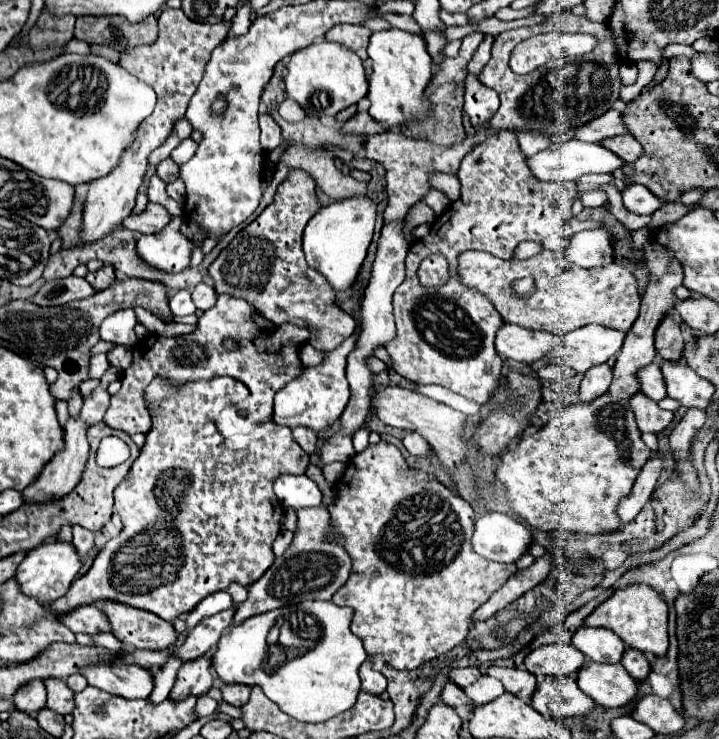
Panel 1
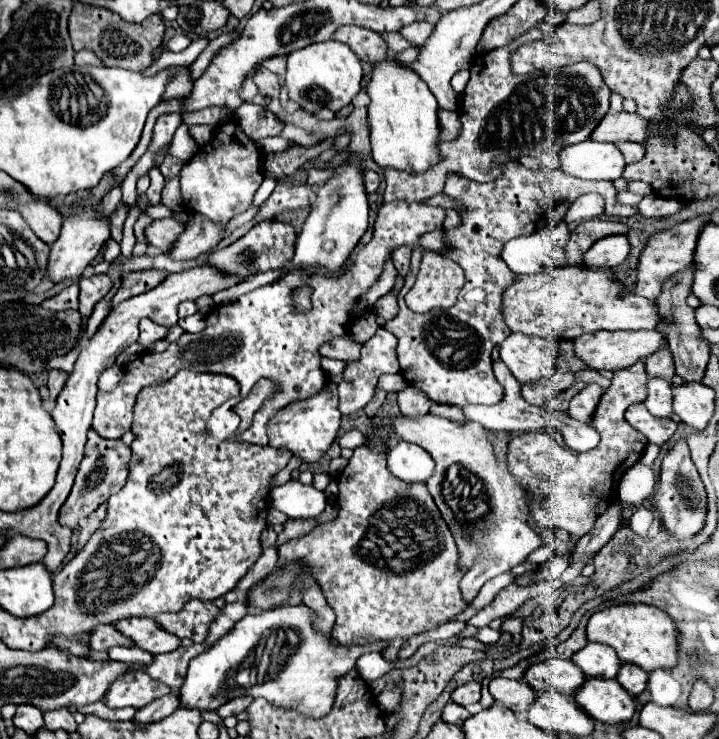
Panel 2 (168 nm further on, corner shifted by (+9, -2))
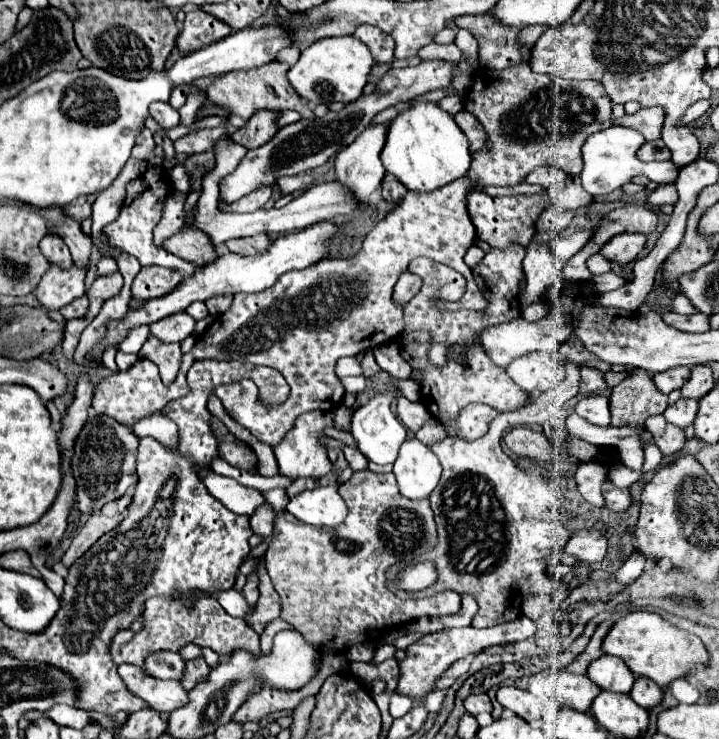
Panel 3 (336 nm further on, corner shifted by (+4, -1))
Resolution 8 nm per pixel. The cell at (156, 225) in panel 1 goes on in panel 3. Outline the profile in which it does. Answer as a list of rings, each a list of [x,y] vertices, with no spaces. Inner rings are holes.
[[[190,227],[180,229],[176,235],[168,237],[164,241],[164,249],[172,255],[182,257],[184,261],[192,261],[196,265],[208,263],[210,259],[216,259],[216,251],[210,243],[210,239],[206,239],[206,233]]]

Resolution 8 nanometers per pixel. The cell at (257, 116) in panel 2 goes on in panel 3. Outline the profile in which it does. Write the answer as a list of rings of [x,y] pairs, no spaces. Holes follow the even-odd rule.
[[[284,109],[284,111],[278,111],[278,113],[280,113],[280,117],[278,117],[278,121],[276,121],[278,129],[282,129],[282,127],[286,127],[286,125],[290,125],[290,123],[300,121],[300,115],[298,115],[296,111],[288,111],[288,109]]]

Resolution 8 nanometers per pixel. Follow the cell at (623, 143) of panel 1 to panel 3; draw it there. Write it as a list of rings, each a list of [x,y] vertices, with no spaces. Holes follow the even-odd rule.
[[[656,139],[656,141],[650,141],[650,143],[644,143],[638,151],[636,151],[638,159],[644,161],[644,163],[650,163],[650,161],[666,161],[670,159],[670,149],[662,143],[662,139]]]

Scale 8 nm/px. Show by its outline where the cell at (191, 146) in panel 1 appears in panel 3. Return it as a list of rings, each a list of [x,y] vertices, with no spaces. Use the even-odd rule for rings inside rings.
[[[190,95],[186,105],[180,107],[180,125],[184,127],[192,127],[196,123],[196,117],[198,117],[198,109],[202,105],[204,97],[202,95]]]

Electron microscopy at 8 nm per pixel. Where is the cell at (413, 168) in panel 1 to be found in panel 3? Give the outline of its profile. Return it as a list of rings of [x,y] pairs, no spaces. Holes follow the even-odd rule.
[[[520,61],[504,71],[478,71],[466,91],[464,109],[478,119],[488,135],[486,147],[472,153],[472,165],[464,175],[476,189],[488,185],[514,187],[522,183],[532,169],[542,165],[554,165],[568,175],[580,173],[580,147],[588,135],[612,125],[612,101],[602,83],[594,79],[562,79],[562,87],[558,87],[554,77],[534,73],[528,61]]]

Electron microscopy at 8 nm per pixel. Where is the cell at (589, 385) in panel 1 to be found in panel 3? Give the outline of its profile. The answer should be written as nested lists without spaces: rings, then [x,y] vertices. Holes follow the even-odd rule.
[[[590,395],[576,403],[576,413],[594,425],[610,425],[610,411],[608,411],[608,397],[604,395]]]

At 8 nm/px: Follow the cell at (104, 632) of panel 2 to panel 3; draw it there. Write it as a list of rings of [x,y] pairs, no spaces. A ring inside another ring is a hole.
[[[198,595],[194,607],[184,607],[178,603],[178,599],[148,599],[143,611],[143,629],[140,633],[134,633],[130,641],[126,641],[120,651],[112,657],[116,665],[120,663],[134,663],[144,667],[146,655],[158,651],[158,649],[168,649],[168,651],[178,651],[186,643],[196,643],[198,647],[210,647],[214,649],[222,659],[228,655],[232,649],[248,649],[252,653],[260,653],[260,637],[256,631],[252,631],[242,619],[228,615],[220,603],[216,601],[214,595]]]

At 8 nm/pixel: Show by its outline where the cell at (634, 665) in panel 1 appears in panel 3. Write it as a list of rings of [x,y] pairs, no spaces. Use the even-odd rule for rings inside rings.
[[[636,677],[634,687],[630,691],[630,697],[644,709],[650,709],[654,705],[658,705],[662,701],[662,687],[658,687],[656,683],[652,683],[646,677]]]

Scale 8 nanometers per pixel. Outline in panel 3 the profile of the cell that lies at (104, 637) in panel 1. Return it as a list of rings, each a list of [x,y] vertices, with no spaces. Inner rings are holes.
[[[156,651],[144,659],[144,665],[158,679],[180,679],[184,671],[184,659],[172,651]]]

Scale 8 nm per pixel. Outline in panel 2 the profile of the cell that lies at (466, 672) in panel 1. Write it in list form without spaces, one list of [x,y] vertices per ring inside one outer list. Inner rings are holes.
[[[477,682],[463,684],[463,686],[455,688],[451,694],[451,700],[461,704],[461,706],[469,706],[473,702],[479,702],[479,698],[481,698],[481,686]]]

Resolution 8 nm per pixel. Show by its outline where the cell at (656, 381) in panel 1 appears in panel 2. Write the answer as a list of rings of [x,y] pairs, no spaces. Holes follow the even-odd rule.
[[[649,378],[649,396],[645,400],[647,410],[657,418],[671,418],[673,416],[673,390],[669,380]]]

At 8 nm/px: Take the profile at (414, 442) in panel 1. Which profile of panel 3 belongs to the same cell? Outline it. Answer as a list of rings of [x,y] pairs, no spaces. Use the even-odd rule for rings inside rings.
[[[408,439],[402,443],[394,461],[394,475],[404,497],[422,499],[428,497],[438,485],[442,465],[424,443],[418,439]]]

